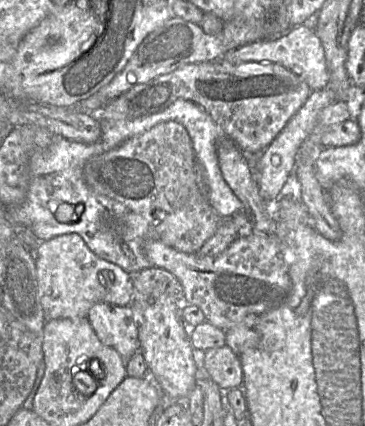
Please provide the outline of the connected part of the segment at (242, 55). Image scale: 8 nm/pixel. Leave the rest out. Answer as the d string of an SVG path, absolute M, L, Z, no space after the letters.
M316 18L304 25L292 28L281 37L252 42L227 52L220 58L220 61L233 65L252 61L277 63L297 75L312 91L326 88L329 82L324 48L316 35Z

